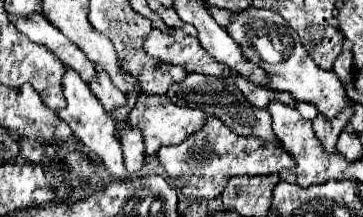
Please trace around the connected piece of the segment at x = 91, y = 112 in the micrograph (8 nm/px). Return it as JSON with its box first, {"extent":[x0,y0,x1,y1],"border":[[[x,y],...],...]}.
{"extent":[57,67,127,177],"border":[[[67,67],[65,75],[63,75],[63,95],[67,99],[67,105],[57,115],[71,127],[73,135],[91,153],[95,153],[97,157],[101,157],[101,161],[105,163],[105,167],[107,167],[107,171],[111,175],[125,177],[127,171],[125,171],[125,165],[123,165],[123,149],[121,149],[121,143],[115,139],[115,121],[109,117],[109,113],[105,111],[105,107],[101,105],[101,101],[95,97],[95,93],[91,93],[89,85],[71,67]]]}

